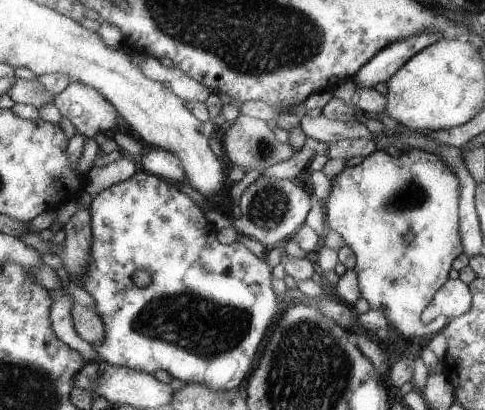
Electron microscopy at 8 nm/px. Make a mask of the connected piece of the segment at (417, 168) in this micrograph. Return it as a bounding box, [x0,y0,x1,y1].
[321,149,465,338]

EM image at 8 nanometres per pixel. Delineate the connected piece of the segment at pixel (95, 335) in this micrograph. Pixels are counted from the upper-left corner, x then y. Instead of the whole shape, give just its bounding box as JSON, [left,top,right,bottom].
[66,282,105,344]

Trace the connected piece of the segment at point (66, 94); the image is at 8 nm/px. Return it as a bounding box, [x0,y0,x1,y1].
[54,82,120,139]

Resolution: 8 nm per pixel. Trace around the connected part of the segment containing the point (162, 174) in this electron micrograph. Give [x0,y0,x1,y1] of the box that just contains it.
[138,147,185,183]

